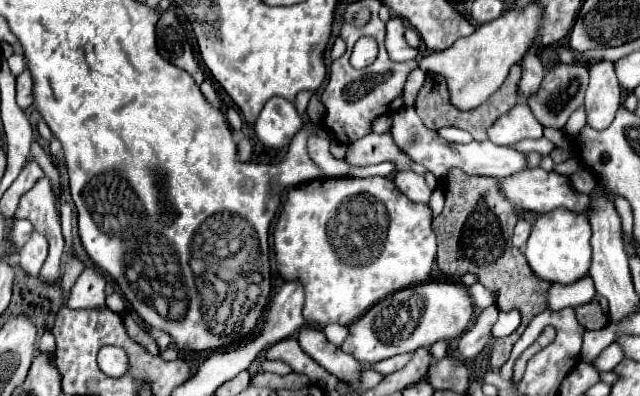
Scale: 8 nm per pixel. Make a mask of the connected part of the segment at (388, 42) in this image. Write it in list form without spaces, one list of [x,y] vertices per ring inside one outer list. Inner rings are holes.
[[[393,16],[389,22],[387,22],[387,34],[385,34],[385,48],[389,52],[389,58],[395,60],[395,62],[405,62],[405,60],[413,60],[417,58],[419,50],[413,48],[407,44],[405,36],[405,26],[403,26],[403,20]]]

